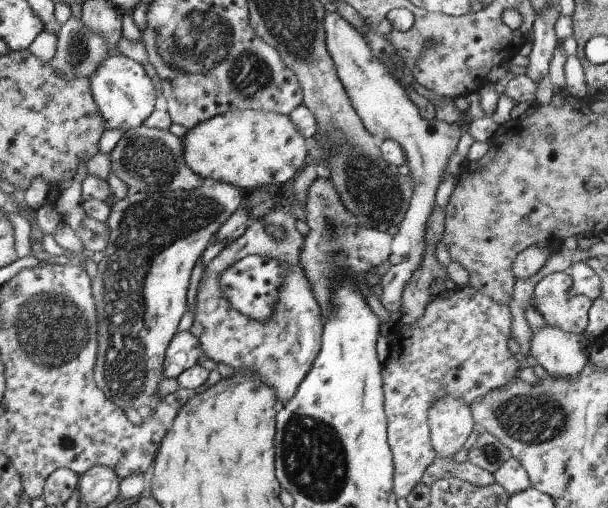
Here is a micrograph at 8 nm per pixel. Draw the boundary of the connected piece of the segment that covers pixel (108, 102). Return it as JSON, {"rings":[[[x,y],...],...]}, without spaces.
{"rings":[[[118,52],[113,54],[108,54],[104,57],[94,69],[94,72],[89,76],[89,89],[98,107],[98,112],[102,115],[105,125],[108,129],[119,128],[122,131],[127,131],[128,129],[138,128],[146,118],[148,118],[150,112],[154,108],[154,86],[152,82],[148,79],[142,65],[122,56]]]}

